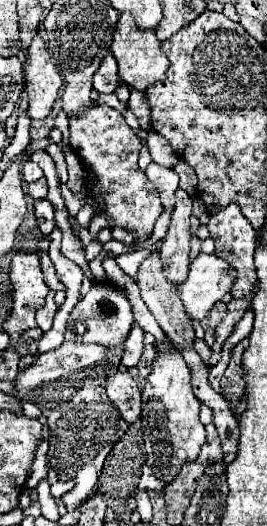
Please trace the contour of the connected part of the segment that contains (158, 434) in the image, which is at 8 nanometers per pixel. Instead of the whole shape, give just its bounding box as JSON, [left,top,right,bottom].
[141,346,205,484]

